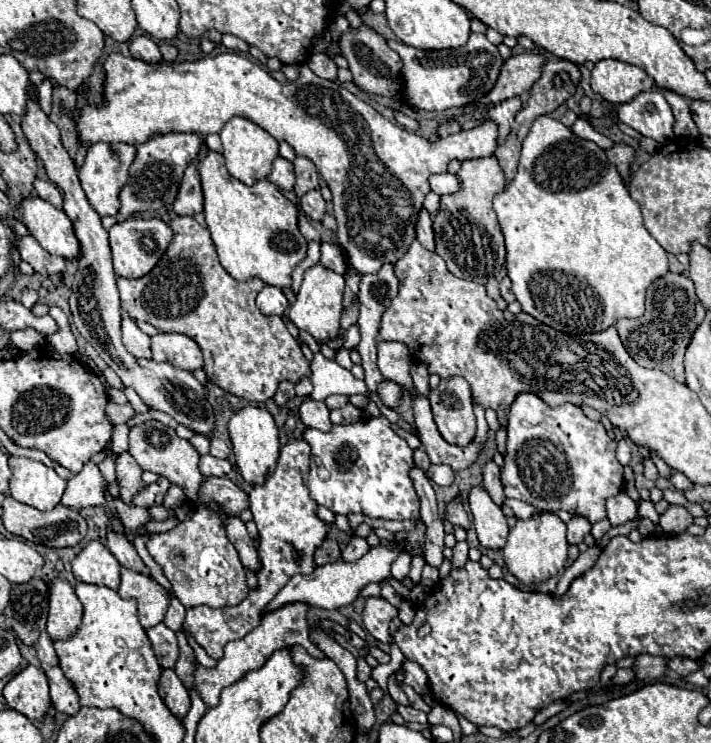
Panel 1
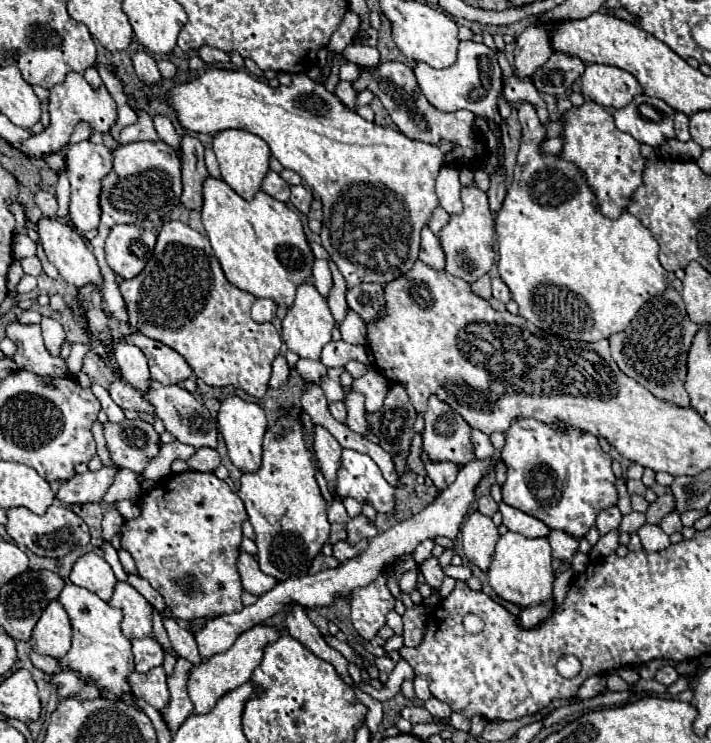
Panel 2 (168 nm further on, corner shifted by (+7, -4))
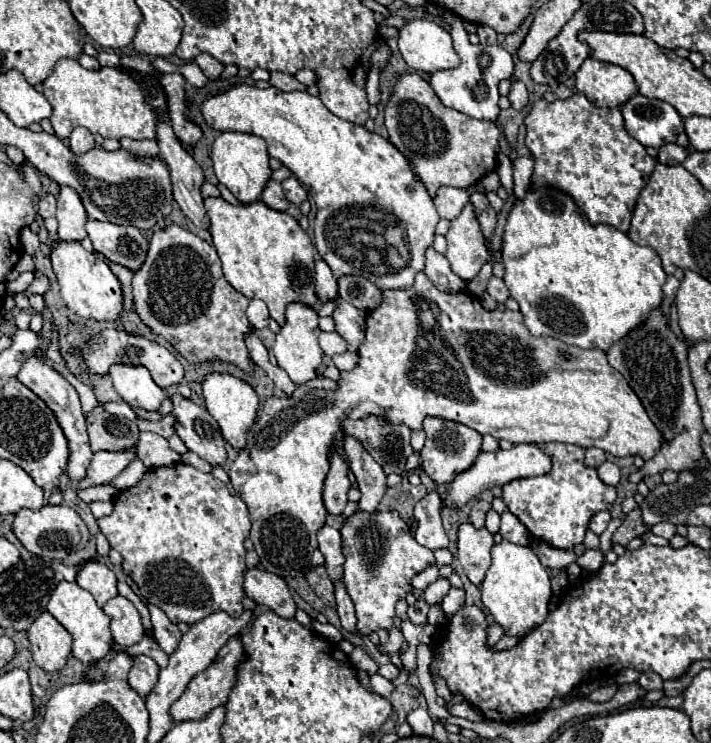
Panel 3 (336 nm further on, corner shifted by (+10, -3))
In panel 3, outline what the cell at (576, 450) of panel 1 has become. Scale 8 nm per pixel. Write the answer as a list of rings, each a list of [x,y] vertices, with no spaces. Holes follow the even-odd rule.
[[[562,442],[542,444],[540,448],[552,454],[552,470],[544,476],[508,482],[502,488],[502,500],[534,538],[546,542],[552,548],[572,550],[584,540],[590,518],[596,512],[608,510],[612,506],[616,500],[616,488],[604,486],[596,474],[596,468],[588,468],[584,464],[584,448]]]

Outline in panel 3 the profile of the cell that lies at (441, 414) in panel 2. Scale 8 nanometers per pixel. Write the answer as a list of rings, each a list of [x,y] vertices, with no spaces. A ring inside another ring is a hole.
[[[426,418],[424,420],[424,430],[426,430],[426,444],[422,448],[422,466],[426,474],[436,482],[436,484],[450,484],[456,474],[468,470],[476,456],[480,454],[482,446],[482,436],[458,422],[448,422],[442,418]]]

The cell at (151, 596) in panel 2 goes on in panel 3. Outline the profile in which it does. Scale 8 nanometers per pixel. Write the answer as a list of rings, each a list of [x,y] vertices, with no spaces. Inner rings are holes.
[[[150,604],[148,610],[150,610],[150,616],[152,616],[152,628],[154,628],[154,638],[156,638],[158,646],[164,652],[172,654],[176,650],[180,638],[182,638],[178,626],[172,624],[172,622],[168,622],[168,616],[158,606]]]

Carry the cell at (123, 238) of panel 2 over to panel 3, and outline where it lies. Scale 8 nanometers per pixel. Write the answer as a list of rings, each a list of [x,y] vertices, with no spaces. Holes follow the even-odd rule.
[[[88,220],[86,232],[94,244],[94,250],[108,260],[130,270],[138,270],[144,264],[148,240],[134,226],[116,226],[112,222]]]

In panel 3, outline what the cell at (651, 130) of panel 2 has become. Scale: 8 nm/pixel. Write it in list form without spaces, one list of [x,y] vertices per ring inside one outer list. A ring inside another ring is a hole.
[[[636,94],[622,106],[622,116],[628,134],[646,148],[676,142],[678,134],[684,132],[684,120],[674,106],[662,100],[650,100],[642,94]]]

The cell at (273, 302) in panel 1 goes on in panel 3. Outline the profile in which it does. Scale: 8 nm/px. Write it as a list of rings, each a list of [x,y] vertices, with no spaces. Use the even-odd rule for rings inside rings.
[[[252,298],[252,300],[250,300],[250,306],[248,306],[248,310],[246,310],[246,314],[248,314],[250,326],[252,326],[254,330],[268,328],[268,320],[270,320],[270,316],[268,316],[268,308],[266,308],[266,304],[264,304],[262,300]]]

